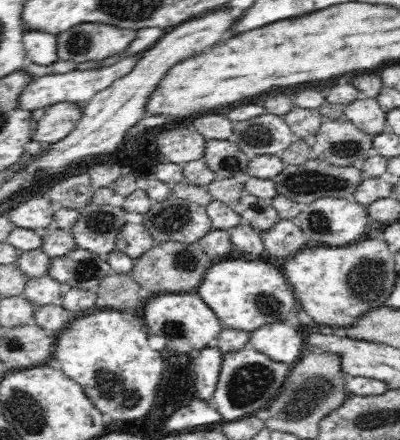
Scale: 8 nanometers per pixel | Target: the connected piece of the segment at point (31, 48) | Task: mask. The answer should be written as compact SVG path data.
M24 29L22 43L29 59L35 64L48 66L58 62L57 37L45 31L34 31L33 29Z

